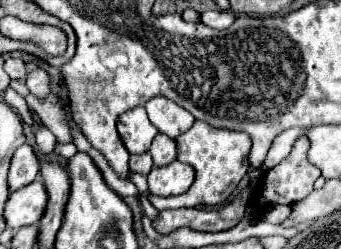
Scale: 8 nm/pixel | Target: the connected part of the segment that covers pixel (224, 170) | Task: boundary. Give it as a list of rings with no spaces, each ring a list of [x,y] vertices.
[[[196,120],[188,132],[178,136],[176,146],[178,146],[178,160],[190,164],[196,170],[196,180],[190,186],[190,190],[180,196],[160,197],[149,194],[149,201],[156,210],[182,208],[182,206],[194,208],[200,204],[208,204],[208,206],[222,204],[236,190],[238,182],[248,174],[248,155],[252,140],[244,132],[214,128],[202,120]]]

